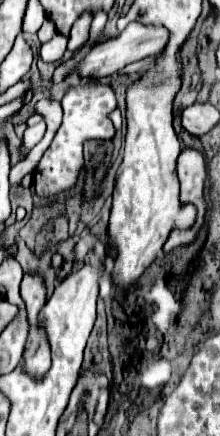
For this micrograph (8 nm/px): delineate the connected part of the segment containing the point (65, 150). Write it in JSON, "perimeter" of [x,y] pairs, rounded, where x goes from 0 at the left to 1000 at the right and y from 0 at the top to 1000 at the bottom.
{"perimeter":[[[364,183],[345,197],[318,197],[300,206],[282,225],[282,248],[291,248],[291,280],[155,394],[145,427],[182,454],[236,454],[264,445],[300,445],[345,427],[364,399],[382,394],[382,353],[373,353],[382,321],[400,317],[509,321],[527,307],[509,275],[500,275],[500,257],[536,248],[536,234],[527,234],[527,216],[509,197],[491,193],[464,193],[445,183]]]}

